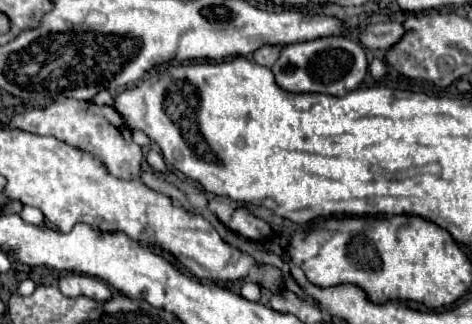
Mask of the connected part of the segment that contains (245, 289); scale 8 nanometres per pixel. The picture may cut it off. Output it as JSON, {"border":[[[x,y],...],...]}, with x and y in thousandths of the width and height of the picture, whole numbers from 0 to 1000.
{"border":[[[517,870],[508,907],[513,907],[517,920],[525,920],[530,932],[547,932],[547,926],[551,926],[551,883],[547,883],[542,870]]]}

